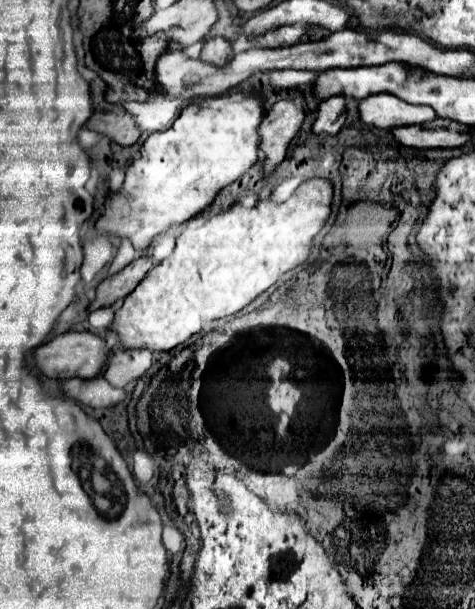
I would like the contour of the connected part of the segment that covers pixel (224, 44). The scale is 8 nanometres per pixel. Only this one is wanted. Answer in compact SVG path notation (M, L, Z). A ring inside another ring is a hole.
M209 38L201 50L201 58L205 62L213 62L213 64L225 64L227 60L231 60L233 56L233 46L227 38Z

